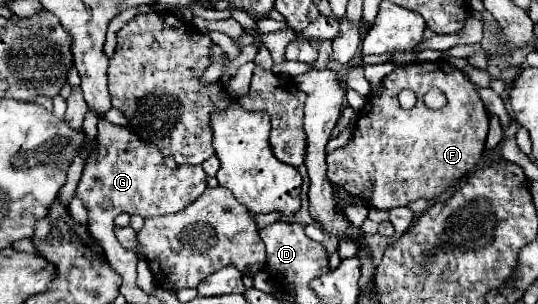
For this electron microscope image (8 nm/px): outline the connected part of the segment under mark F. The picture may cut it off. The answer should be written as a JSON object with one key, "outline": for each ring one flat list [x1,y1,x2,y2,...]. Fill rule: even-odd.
{"outline":[[446,60,438,62,414,62,414,64,400,64,394,72,390,72,384,78,384,90,368,98,368,104,362,108,360,118,356,122,356,132,354,138,344,146,334,150,332,154,326,156,328,164,328,178,334,184,342,184,346,190,350,190,354,196,366,192,366,184,372,182,374,188,368,194,368,204,378,206,378,208,398,208,398,206,408,206,410,202,418,198,428,198,434,200,438,198,452,182,464,178,468,172,472,172,482,158,484,144,486,144,486,134,488,134,488,110,484,102,480,100,476,84,472,84,466,74,454,66,450,66],[402,88,410,88,416,92,416,104,410,110,400,108,398,104,398,92],[432,88,440,88,448,102,440,110,430,110,422,98,424,94]]}

